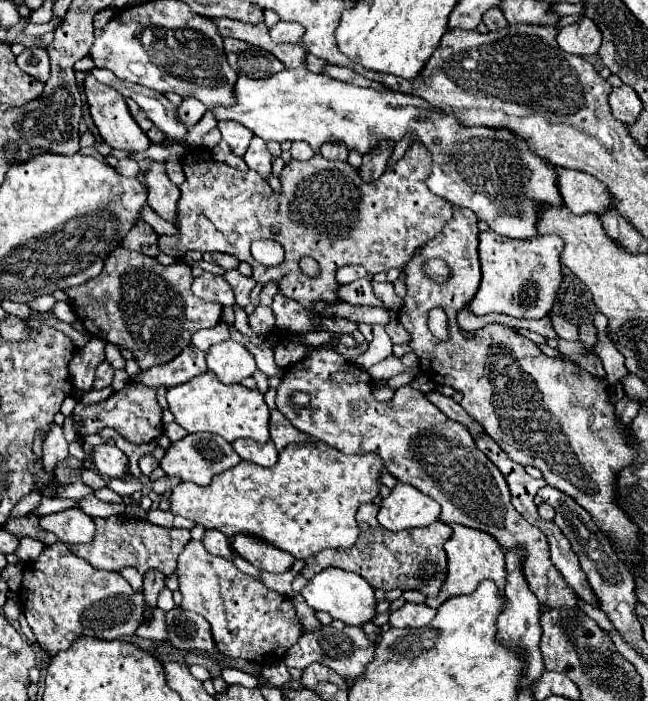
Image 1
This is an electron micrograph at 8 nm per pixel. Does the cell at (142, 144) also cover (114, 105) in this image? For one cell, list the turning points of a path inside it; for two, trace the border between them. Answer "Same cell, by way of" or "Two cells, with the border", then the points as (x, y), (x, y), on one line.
Same cell, by way of (122, 126)

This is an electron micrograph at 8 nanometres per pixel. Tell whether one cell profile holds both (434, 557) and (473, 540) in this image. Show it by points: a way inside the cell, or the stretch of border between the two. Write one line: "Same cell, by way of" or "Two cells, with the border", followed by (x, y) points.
Two cells, with the border (427, 598), (437, 595), (446, 580), (449, 562), (447, 562), (444, 545), (453, 533), (450, 524)

